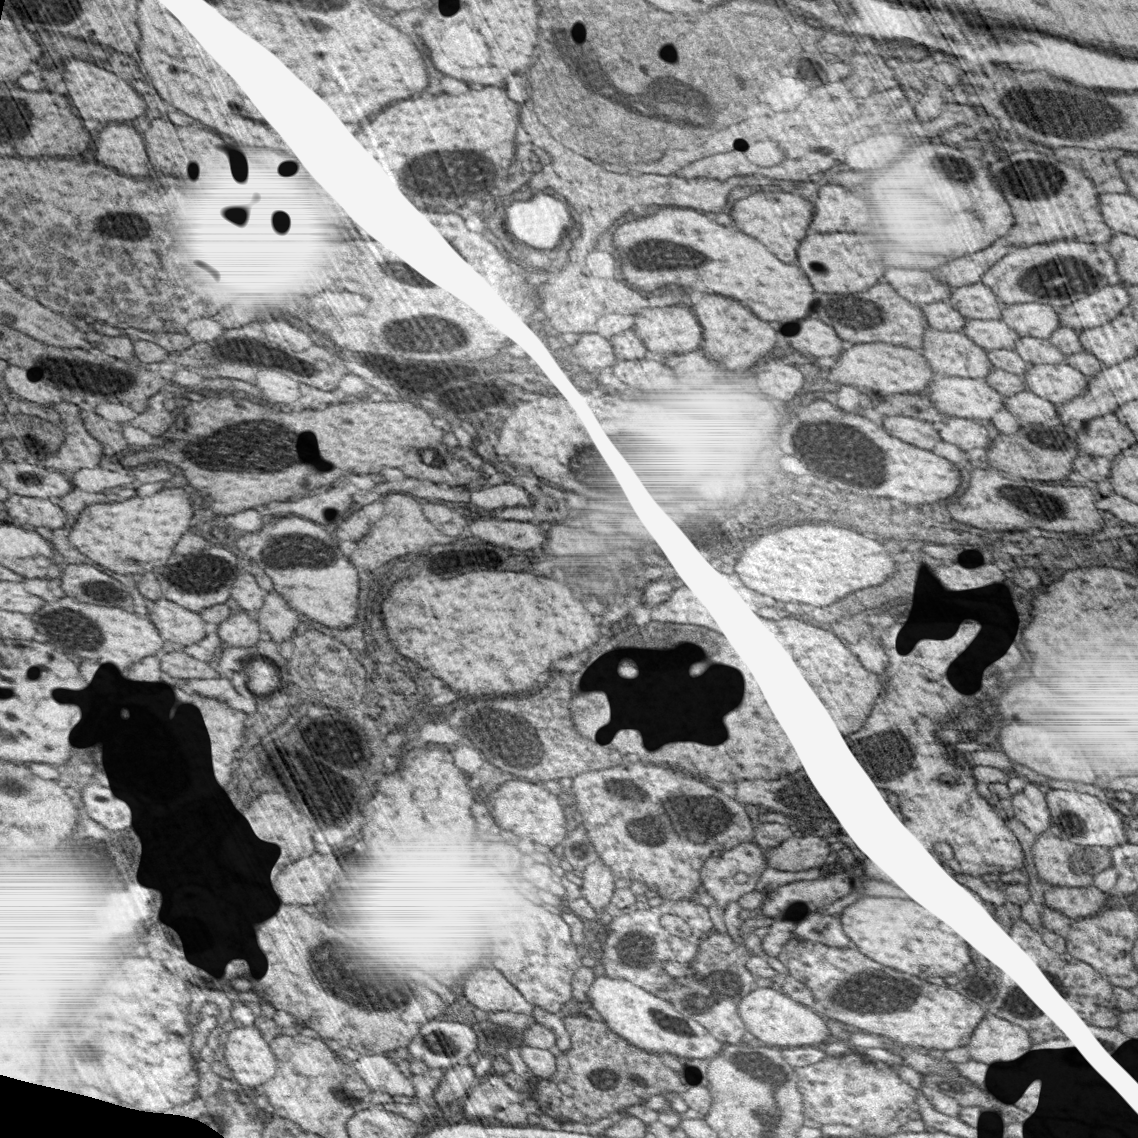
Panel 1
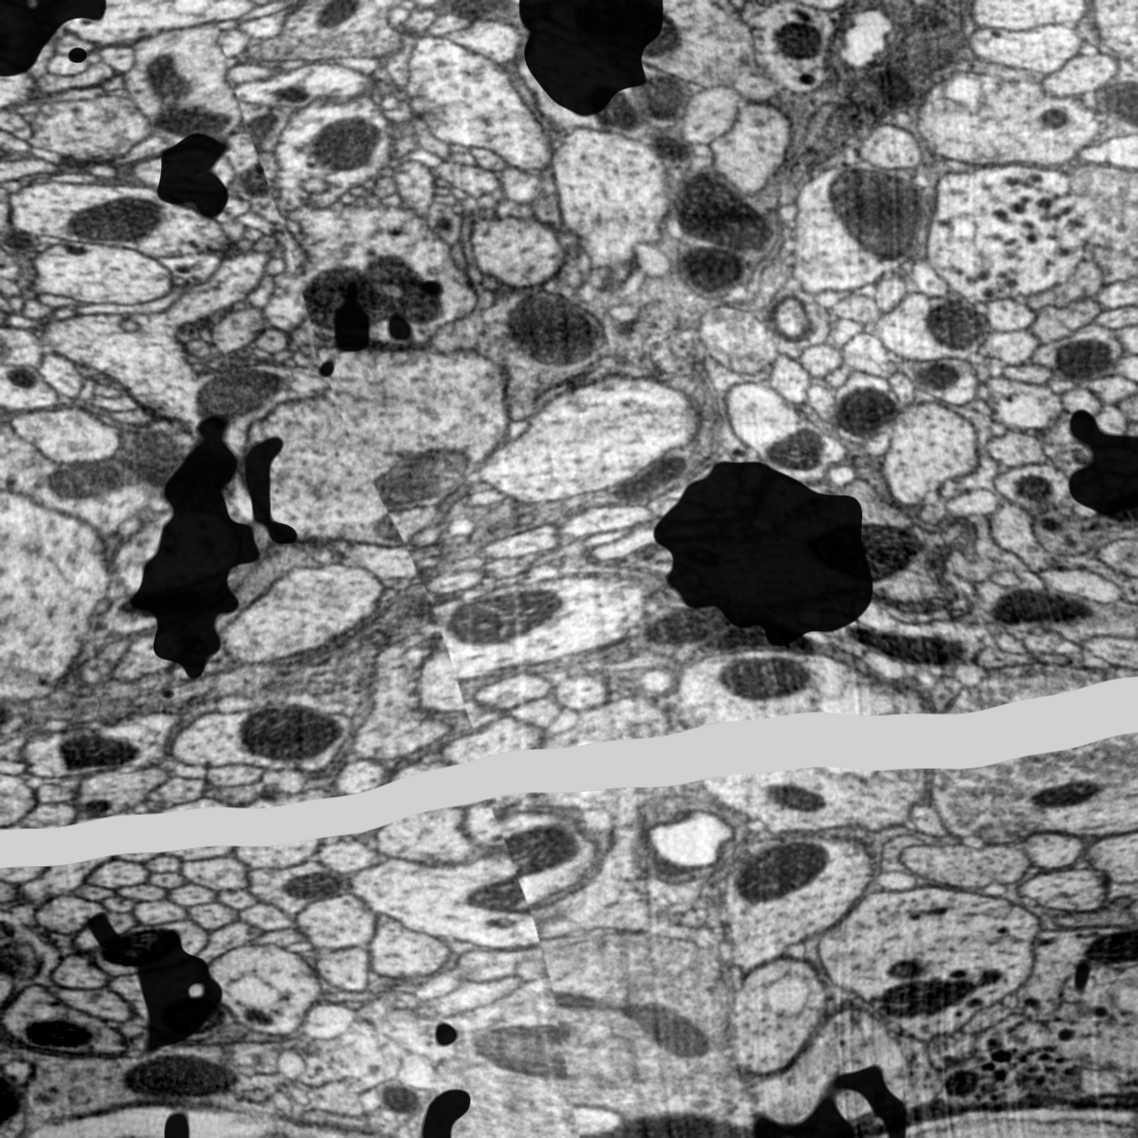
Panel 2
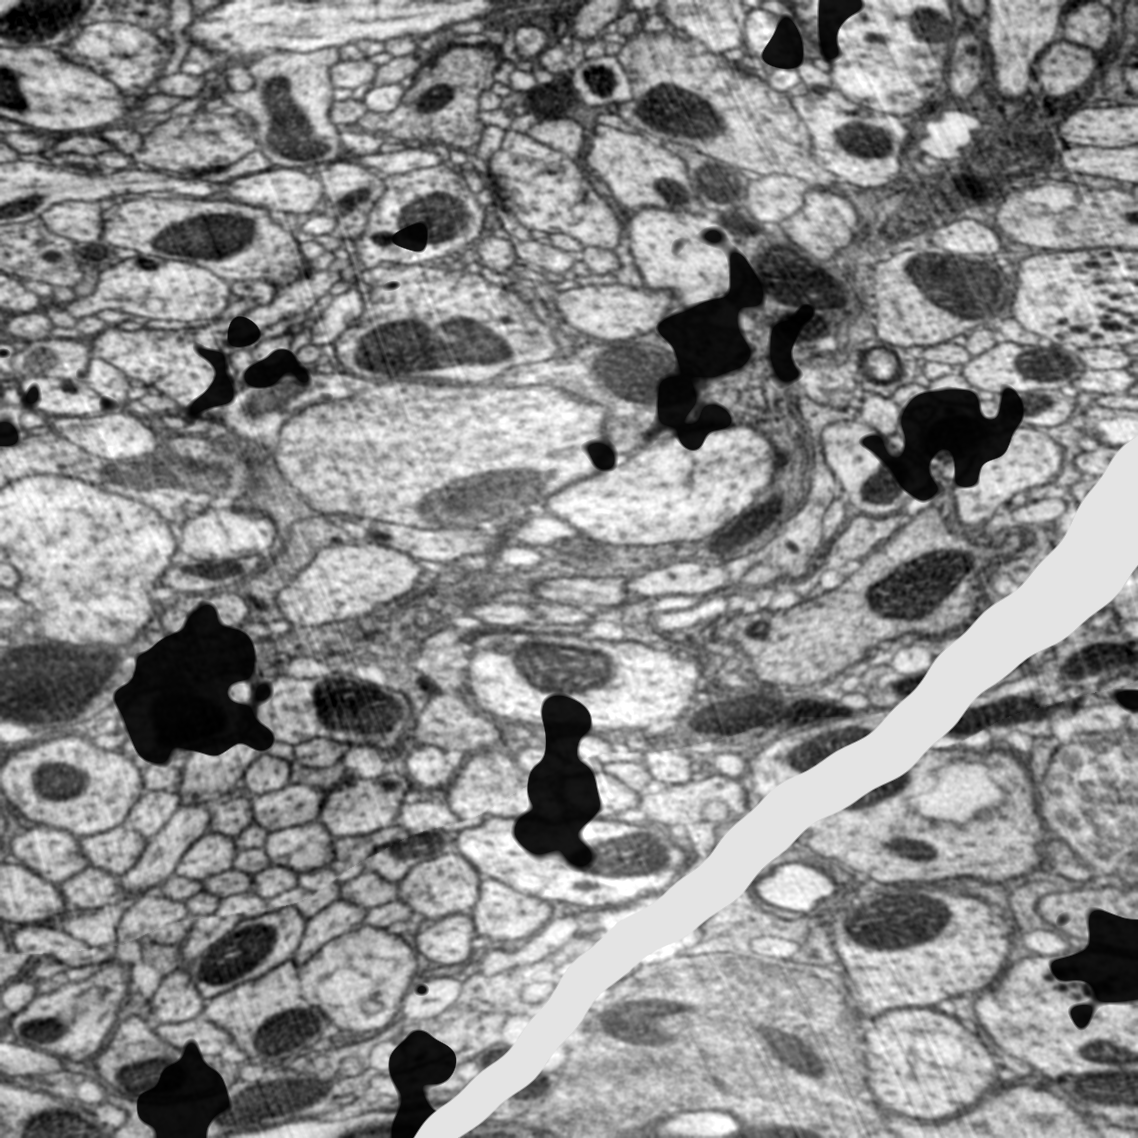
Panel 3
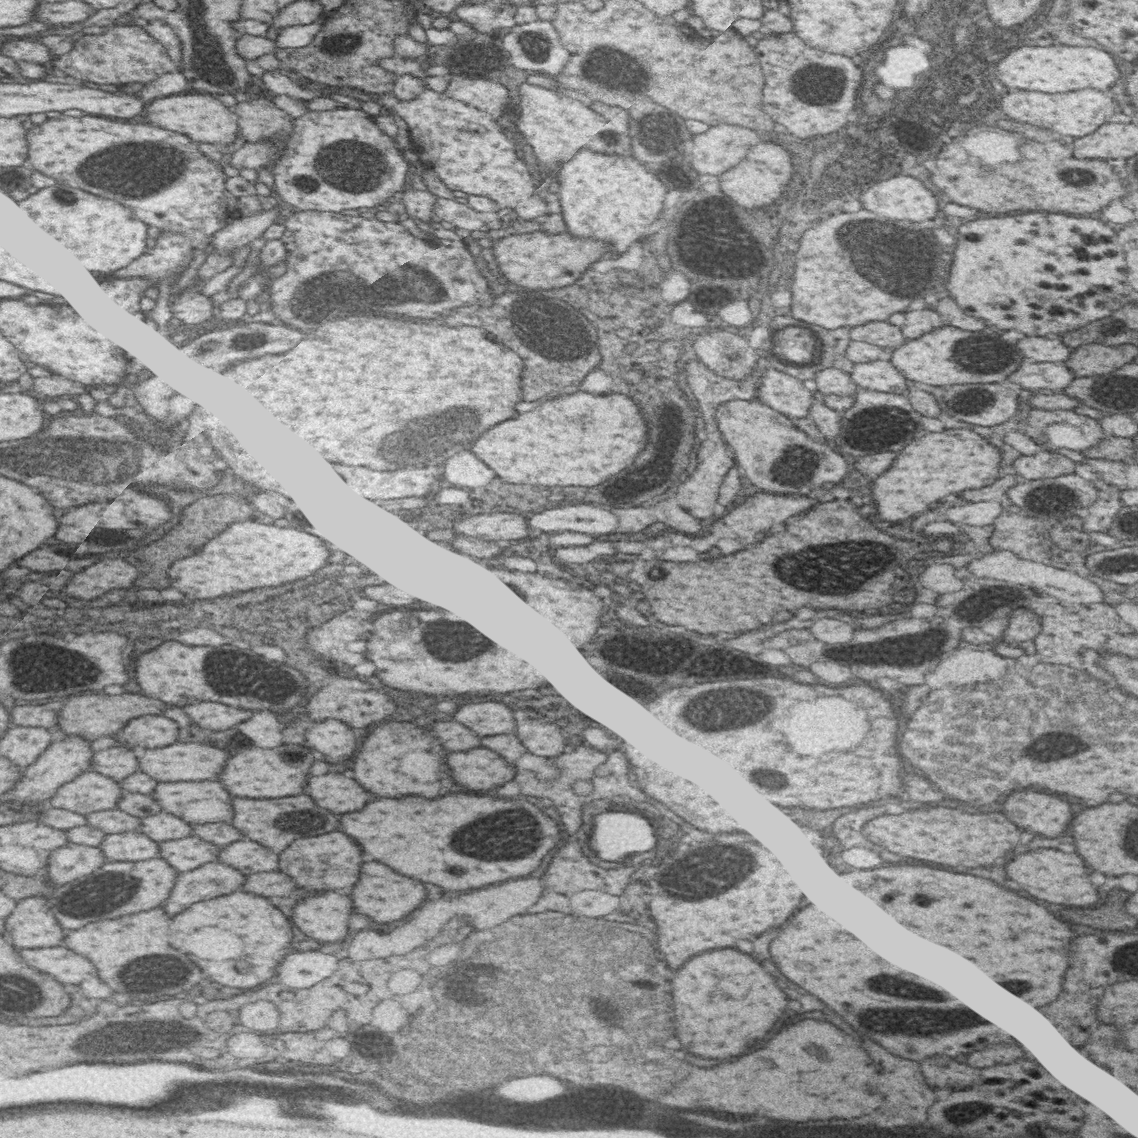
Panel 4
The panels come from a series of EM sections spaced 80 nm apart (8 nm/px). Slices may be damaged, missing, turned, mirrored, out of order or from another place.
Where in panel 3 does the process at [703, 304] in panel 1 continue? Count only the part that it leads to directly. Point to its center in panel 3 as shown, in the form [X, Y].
[493, 789]

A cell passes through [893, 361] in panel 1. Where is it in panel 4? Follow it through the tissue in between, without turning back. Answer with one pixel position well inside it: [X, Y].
[254, 773]

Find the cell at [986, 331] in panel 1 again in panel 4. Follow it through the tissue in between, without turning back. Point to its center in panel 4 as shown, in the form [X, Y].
[161, 827]

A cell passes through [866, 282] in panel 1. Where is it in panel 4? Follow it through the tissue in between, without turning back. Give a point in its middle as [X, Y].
[329, 863]

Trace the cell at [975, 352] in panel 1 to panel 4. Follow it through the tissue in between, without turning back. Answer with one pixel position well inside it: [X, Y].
[209, 802]

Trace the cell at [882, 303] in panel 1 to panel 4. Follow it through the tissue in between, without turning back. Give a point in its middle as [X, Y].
[275, 823]

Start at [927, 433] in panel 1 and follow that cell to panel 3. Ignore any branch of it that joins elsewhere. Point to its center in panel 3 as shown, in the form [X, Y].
[321, 753]

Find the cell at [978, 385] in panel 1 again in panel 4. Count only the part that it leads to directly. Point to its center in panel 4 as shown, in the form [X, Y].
[184, 761]

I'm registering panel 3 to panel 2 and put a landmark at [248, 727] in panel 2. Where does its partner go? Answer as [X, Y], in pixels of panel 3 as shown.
[322, 698]

